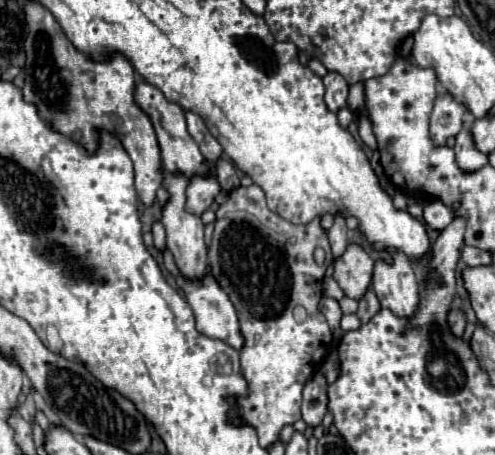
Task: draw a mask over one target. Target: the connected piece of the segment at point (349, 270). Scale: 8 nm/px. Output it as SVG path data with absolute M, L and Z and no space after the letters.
M348 245L346 253L334 263L334 279L352 299L362 299L372 285L374 259L360 247Z

